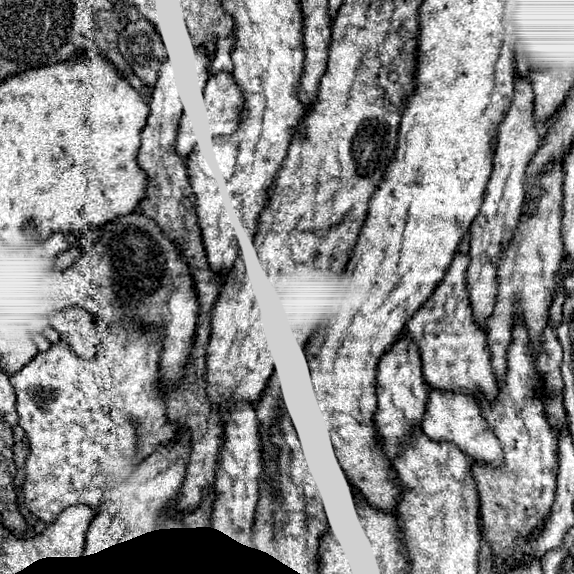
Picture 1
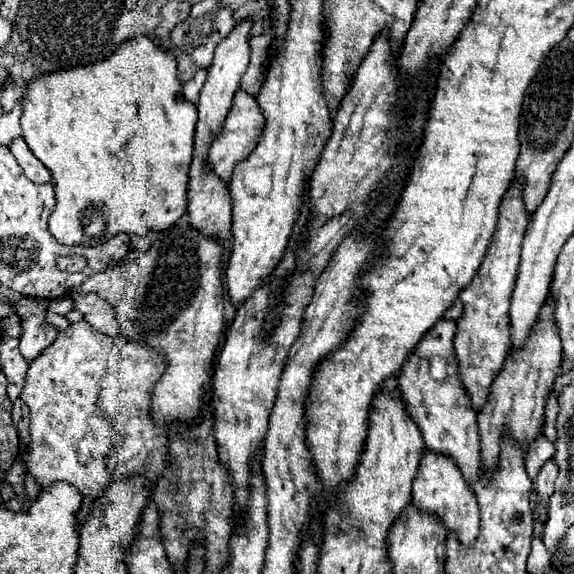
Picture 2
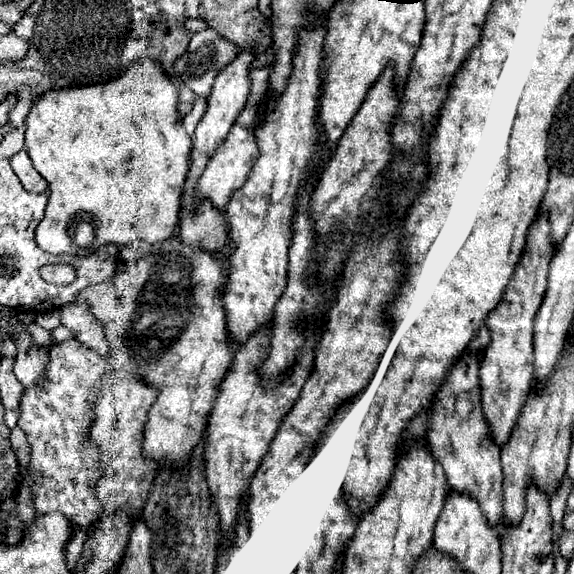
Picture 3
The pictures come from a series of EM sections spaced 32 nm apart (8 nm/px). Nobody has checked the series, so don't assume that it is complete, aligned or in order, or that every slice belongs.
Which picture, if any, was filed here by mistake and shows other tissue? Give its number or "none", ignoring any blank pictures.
none

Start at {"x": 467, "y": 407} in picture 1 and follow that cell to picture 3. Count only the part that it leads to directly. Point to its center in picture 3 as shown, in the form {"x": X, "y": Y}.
{"x": 461, "y": 529}

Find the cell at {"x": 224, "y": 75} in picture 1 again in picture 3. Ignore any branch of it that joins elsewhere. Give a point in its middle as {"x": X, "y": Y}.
{"x": 230, "y": 167}

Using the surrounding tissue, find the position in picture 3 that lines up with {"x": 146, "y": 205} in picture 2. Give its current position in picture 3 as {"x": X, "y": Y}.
{"x": 136, "y": 221}

